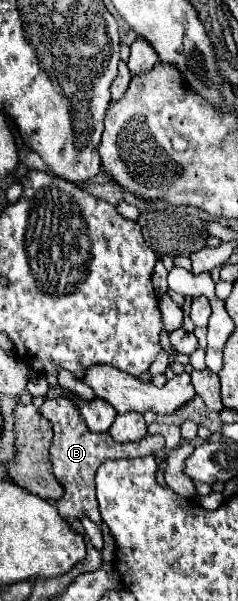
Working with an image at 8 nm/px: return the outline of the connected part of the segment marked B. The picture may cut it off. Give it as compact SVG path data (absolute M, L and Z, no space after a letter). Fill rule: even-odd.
M64 397L48 399L42 405L40 413L52 423L52 429L54 429L54 439L52 439L52 447L50 447L50 461L54 465L56 479L64 485L64 497L60 501L56 501L58 513L64 519L78 519L82 515L88 515L94 523L100 525L102 519L100 519L96 491L94 491L94 473L104 463L104 459L144 457L144 455L156 453L164 447L162 435L146 435L140 441L118 443L108 433L90 433L84 419L78 413L78 409L72 405L72 401L64 399Z

